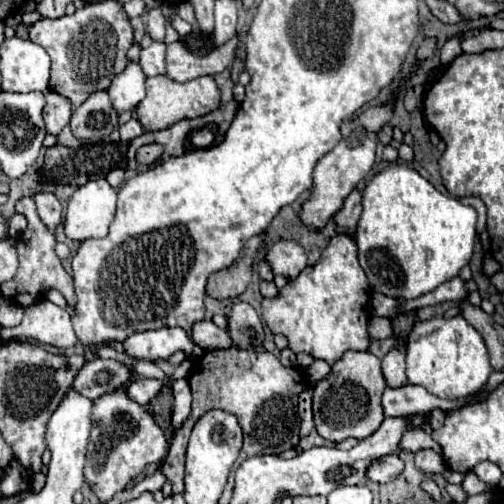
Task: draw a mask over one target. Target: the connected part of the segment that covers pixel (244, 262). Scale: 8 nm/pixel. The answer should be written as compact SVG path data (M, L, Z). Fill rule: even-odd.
M257 235L257 237L251 237L239 259L229 267L229 269L223 269L223 271L217 271L209 277L207 281L207 295L215 297L215 299L233 299L233 297L239 297L245 287L249 285L251 281L251 269L253 269L253 259L259 251L259 247L265 243L267 235Z

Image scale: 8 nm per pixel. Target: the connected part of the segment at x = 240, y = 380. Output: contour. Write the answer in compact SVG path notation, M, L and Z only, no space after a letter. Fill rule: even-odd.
M235 347L207 351L195 361L195 369L189 377L189 387L193 393L191 417L175 433L169 453L163 461L163 473L171 481L173 493L183 491L185 452L190 434L197 419L209 409L225 409L239 417L245 433L239 461L257 455L277 455L285 449L293 449L299 443L301 419L297 413L297 397L307 387L307 383L301 369L283 367L281 361L269 351L241 351Z

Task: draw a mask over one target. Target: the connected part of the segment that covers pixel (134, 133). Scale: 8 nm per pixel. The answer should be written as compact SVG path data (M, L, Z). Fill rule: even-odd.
M131 117L127 123L119 127L119 133L121 133L121 141L131 141L143 133L143 127L135 117Z

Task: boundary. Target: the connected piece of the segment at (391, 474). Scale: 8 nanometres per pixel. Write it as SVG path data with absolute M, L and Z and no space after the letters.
M391 453L391 455L385 455L383 459L377 459L375 463L371 463L371 467L367 469L367 477L377 483L389 483L397 475L401 475L403 467L405 467L405 463L399 459L399 455Z

